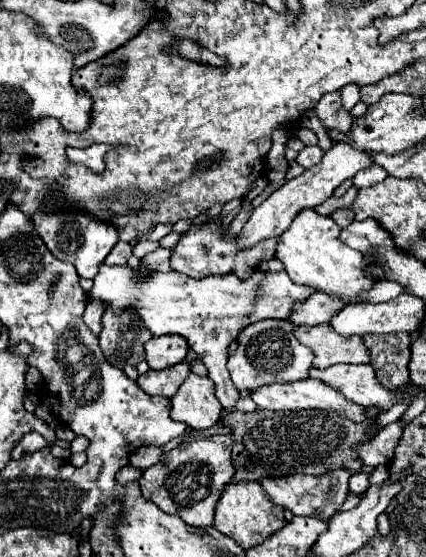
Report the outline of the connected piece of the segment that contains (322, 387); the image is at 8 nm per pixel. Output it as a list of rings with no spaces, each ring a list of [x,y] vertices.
[[[304,379],[304,381],[294,381],[294,383],[284,383],[284,385],[268,385],[252,391],[252,399],[260,409],[270,409],[270,411],[300,411],[300,409],[318,409],[318,411],[338,411],[350,417],[354,423],[362,423],[366,409],[362,405],[354,405],[348,397],[342,397],[338,389],[332,385],[326,385],[324,381],[314,381],[314,379]]]

